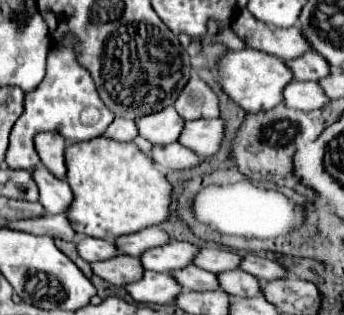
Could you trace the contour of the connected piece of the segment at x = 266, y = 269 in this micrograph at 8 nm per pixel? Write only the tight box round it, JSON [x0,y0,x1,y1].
[240,253,288,283]

